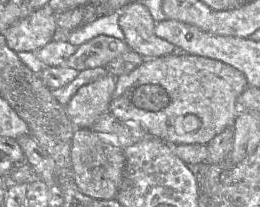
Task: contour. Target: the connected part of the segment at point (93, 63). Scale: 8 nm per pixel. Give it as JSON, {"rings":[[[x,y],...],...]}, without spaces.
{"rings":[[[100,35],[77,47],[77,50],[60,67],[74,68],[79,72],[105,67],[117,56],[132,51],[126,42],[117,38]]]}

